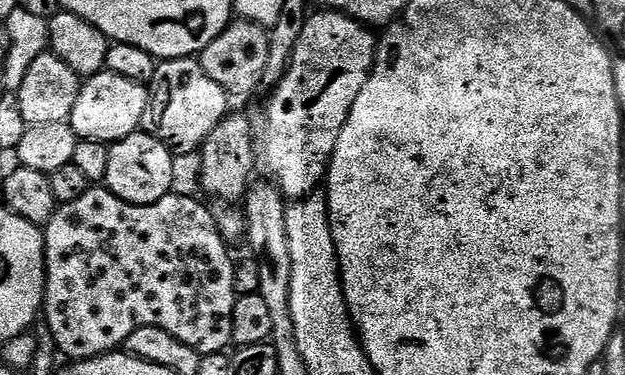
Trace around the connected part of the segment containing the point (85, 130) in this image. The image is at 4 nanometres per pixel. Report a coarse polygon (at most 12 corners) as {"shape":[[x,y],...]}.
{"shape":[[106,69],[82,82],[68,124],[112,145],[138,134],[146,84]]}

